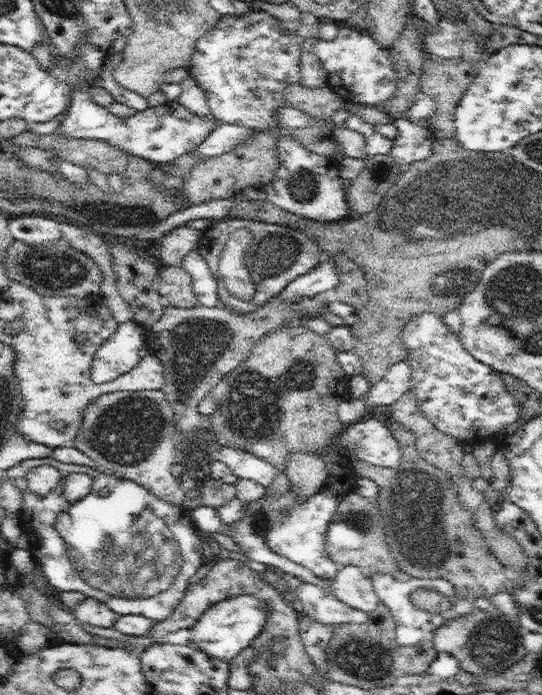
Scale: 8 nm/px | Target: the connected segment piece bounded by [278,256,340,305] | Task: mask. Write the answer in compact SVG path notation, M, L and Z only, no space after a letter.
M329 256L310 272L292 280L278 298L282 299L282 303L290 305L304 297L314 297L334 289L338 284L340 283L337 266L333 262L333 257Z

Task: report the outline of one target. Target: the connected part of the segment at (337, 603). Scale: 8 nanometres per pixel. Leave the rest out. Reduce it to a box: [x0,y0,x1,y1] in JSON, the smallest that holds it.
[295,581,370,624]

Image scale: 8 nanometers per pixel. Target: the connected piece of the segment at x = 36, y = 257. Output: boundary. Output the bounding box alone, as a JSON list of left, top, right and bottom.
[4,240,103,299]

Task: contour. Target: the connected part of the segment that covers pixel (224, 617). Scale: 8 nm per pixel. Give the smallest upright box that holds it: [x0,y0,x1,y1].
[189,594,269,664]

